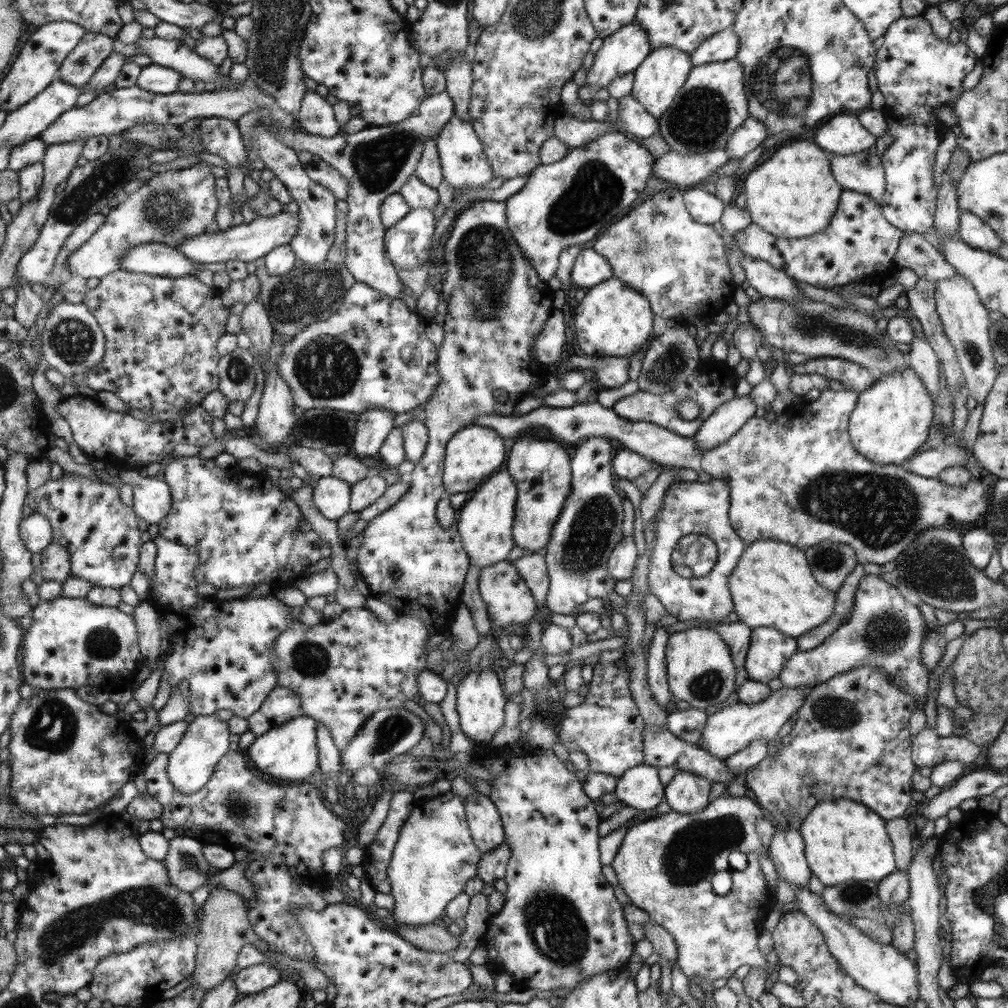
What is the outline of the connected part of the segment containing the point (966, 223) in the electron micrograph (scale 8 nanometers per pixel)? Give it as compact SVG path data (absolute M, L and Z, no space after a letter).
M962 211L959 216L959 237L968 246L976 247L978 250L994 253L1002 242L992 230L988 223L985 223L979 216L971 212Z

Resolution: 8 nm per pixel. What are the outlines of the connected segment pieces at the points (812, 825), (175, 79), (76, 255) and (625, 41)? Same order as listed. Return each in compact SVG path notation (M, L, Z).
M845 798L816 805L800 826L806 843L807 863L825 887L848 880L879 883L898 870L887 821L862 802Z
M150 66L142 67L137 78L137 85L148 92L172 94L178 91L181 74L168 67Z
M201 162L184 169L167 170L165 173L153 174L146 185L129 195L128 200L116 206L108 214L108 222L99 230L86 245L73 252L67 260L67 267L84 278L103 279L121 268L123 256L128 250L147 242L161 242L174 247L186 237L196 236L205 232L206 224L215 222L219 212L219 203L214 194L214 176L210 174L210 165Z
M635 22L603 39L602 48L595 54L594 63L587 69L585 87L590 92L607 88L623 74L634 73L652 52L646 31Z

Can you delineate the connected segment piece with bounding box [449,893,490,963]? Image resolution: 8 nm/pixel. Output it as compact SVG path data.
M478 893L471 897L468 912L464 917L466 928L460 938L460 946L449 953L454 961L469 963L472 951L480 947L480 940L489 928L488 898L489 896L483 893Z

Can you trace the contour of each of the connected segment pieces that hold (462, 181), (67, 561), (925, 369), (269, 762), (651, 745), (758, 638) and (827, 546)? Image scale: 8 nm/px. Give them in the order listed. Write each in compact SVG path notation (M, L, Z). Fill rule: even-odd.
M457 116L451 118L448 124L438 134L436 146L444 182L452 188L467 188L467 186L486 186L494 180L495 174L488 157L484 152L479 136L467 120Z
M53 543L43 552L43 565L39 568L45 581L66 583L73 574L72 553L64 546Z
M915 337L911 342L911 350L908 356L909 368L919 375L920 380L927 387L928 395L932 395L932 401L936 401L939 395L940 385L940 361L934 349L926 339Z
M304 714L276 726L268 733L255 738L254 742L246 748L248 758L251 758L252 766L270 778L295 784L302 782L304 778L312 776L318 768L318 735L316 734L317 721Z
M647 726L643 738L645 762L655 767L674 766L677 770L685 770L696 776L707 778L710 782L729 784L735 776L728 770L725 761L714 758L709 752L695 744L686 742L667 730L666 726Z
M769 626L752 629L751 644L745 660L748 679L768 685L774 678L780 677L798 649L798 639L785 635L783 631Z
M824 541L806 553L812 574L822 586L838 592L847 576L859 565L852 547L832 541Z

